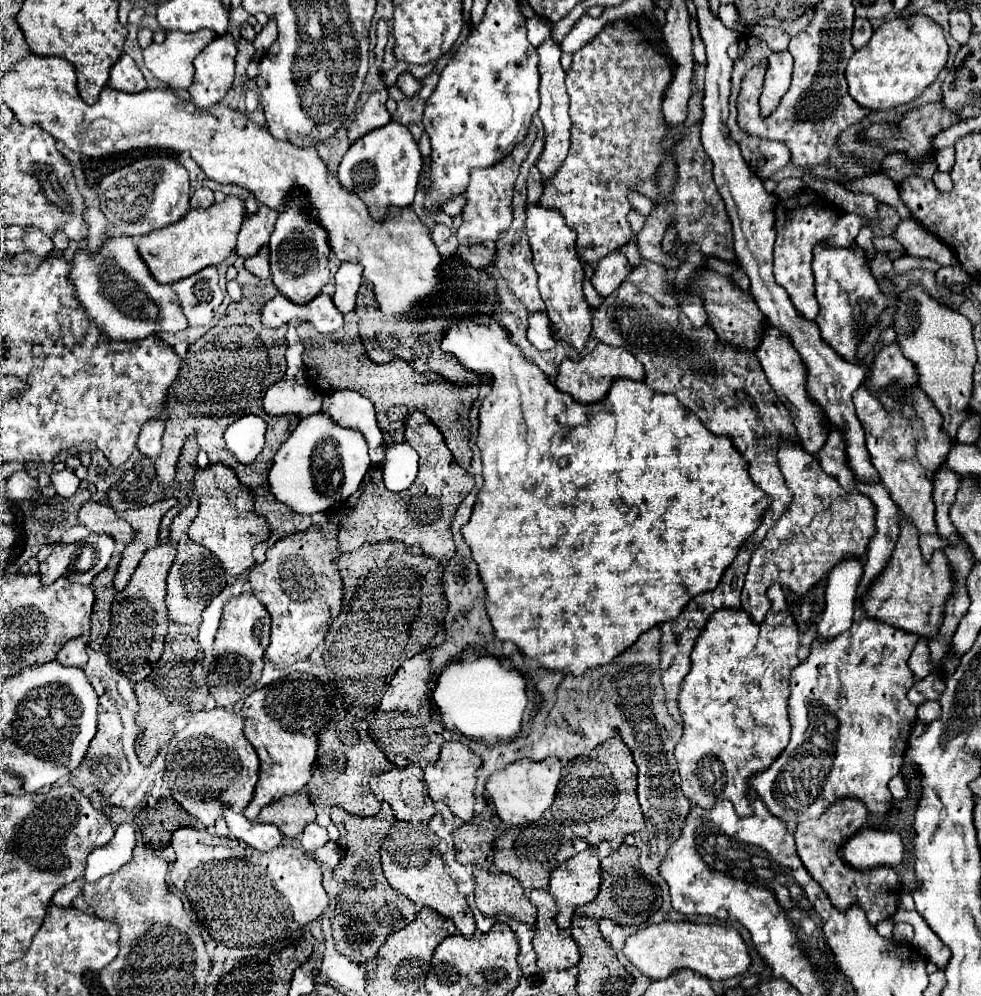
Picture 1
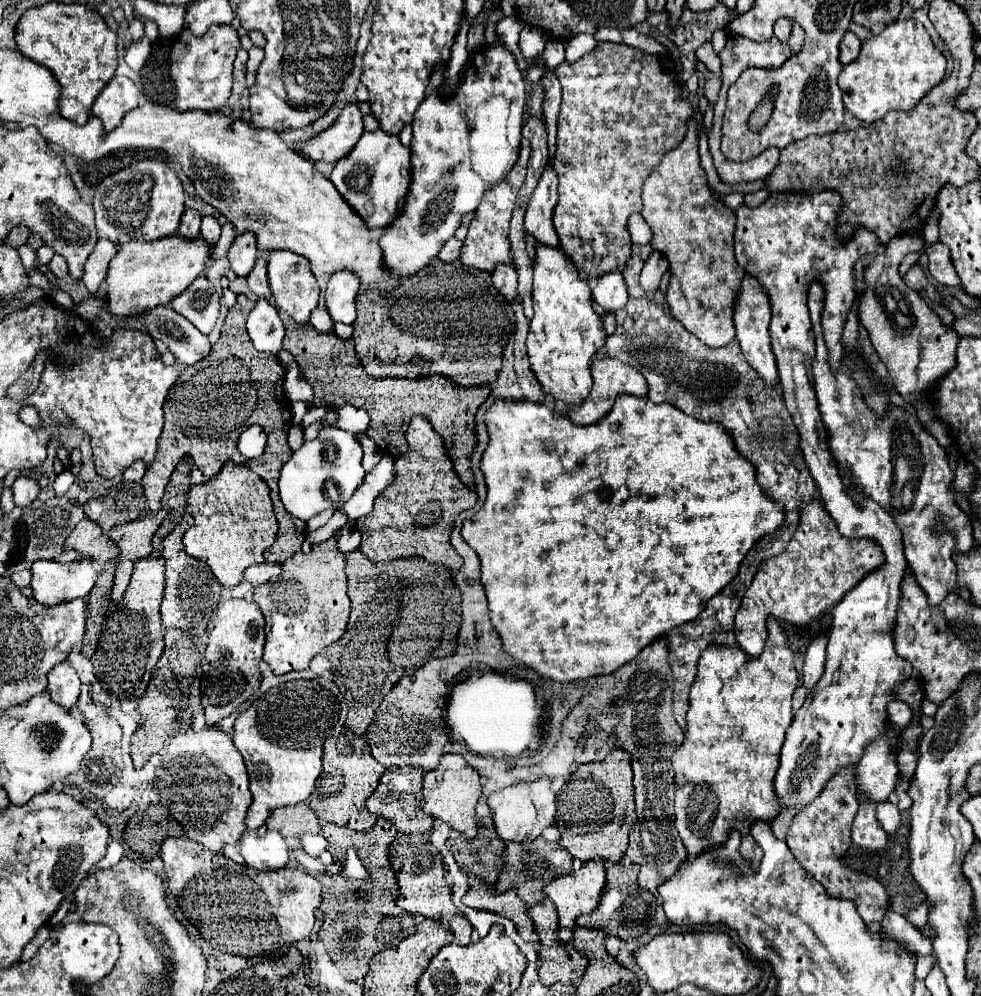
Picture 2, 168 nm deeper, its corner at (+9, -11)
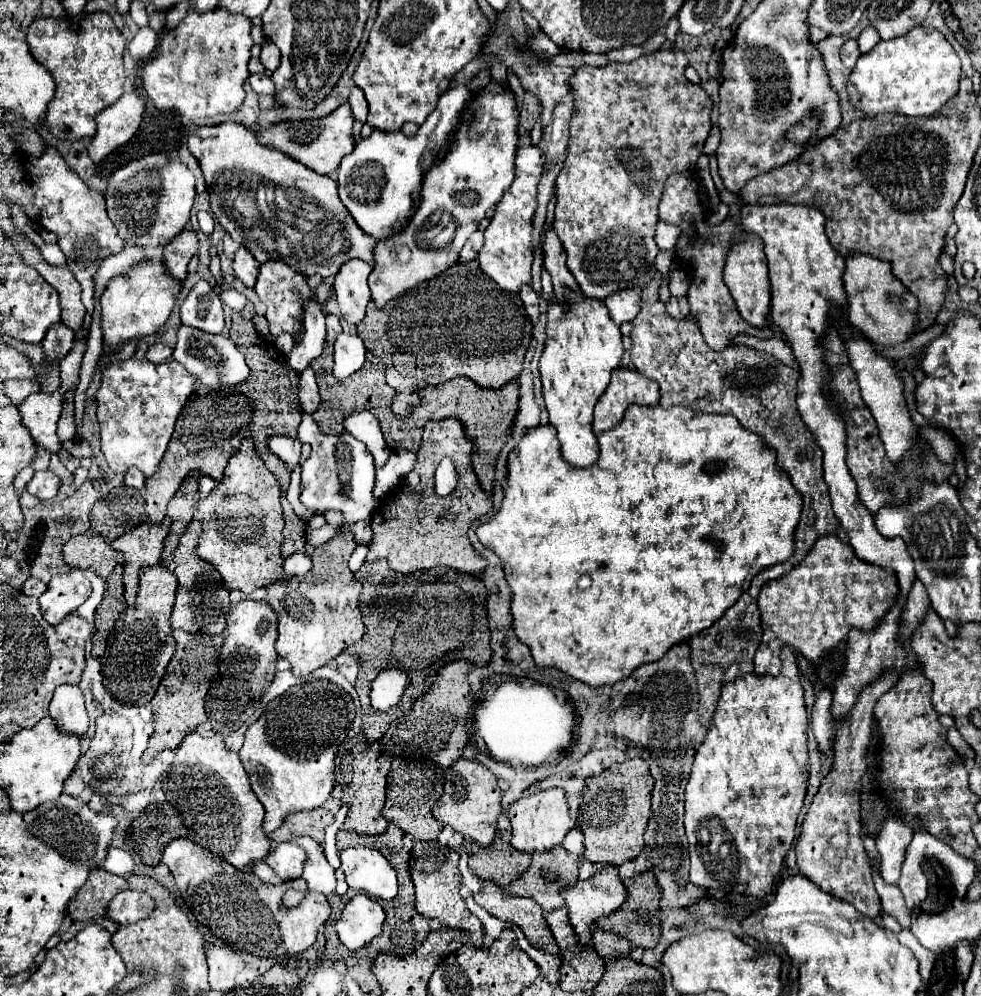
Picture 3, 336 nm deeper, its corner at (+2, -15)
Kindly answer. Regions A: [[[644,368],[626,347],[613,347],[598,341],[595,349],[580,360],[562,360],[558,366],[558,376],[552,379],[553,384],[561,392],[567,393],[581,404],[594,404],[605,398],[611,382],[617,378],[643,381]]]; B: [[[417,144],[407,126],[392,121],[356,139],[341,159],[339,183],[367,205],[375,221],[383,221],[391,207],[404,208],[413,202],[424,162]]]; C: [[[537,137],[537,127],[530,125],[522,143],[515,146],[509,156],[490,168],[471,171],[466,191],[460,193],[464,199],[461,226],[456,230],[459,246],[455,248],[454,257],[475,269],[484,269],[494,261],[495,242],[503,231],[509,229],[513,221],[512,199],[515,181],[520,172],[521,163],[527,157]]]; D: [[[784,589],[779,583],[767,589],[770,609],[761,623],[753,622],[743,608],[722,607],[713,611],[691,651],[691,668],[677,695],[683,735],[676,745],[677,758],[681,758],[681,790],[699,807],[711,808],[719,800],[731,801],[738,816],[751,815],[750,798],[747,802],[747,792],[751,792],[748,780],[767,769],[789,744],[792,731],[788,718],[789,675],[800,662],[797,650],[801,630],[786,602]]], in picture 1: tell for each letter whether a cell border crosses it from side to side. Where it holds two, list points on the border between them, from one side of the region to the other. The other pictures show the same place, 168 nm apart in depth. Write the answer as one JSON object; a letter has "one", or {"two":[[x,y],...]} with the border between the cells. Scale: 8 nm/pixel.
{"A":"one","B":"one","C":{"two":[[494,242],[487,239],[479,243],[460,243]]},"D":"one"}

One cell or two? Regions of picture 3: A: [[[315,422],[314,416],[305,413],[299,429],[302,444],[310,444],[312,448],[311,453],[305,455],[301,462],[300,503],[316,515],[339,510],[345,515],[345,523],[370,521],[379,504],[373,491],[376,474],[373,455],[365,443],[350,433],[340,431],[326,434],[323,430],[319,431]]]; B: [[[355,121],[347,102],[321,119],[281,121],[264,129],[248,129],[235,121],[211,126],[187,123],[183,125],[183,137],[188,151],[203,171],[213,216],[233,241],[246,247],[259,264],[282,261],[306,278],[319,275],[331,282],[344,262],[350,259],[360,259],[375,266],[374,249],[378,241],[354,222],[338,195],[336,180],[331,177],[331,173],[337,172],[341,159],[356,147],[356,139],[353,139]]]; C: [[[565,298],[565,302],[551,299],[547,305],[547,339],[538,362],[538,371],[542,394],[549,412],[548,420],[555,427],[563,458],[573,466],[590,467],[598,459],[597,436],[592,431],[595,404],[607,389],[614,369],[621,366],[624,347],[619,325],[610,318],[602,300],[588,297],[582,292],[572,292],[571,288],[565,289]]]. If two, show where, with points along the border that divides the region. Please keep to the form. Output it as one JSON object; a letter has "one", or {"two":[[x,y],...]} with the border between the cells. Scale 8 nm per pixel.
{"A":"one","B":{"two":[[256,129],[257,139],[260,142],[273,149],[282,150],[305,166],[330,176]]},"C":"one"}

